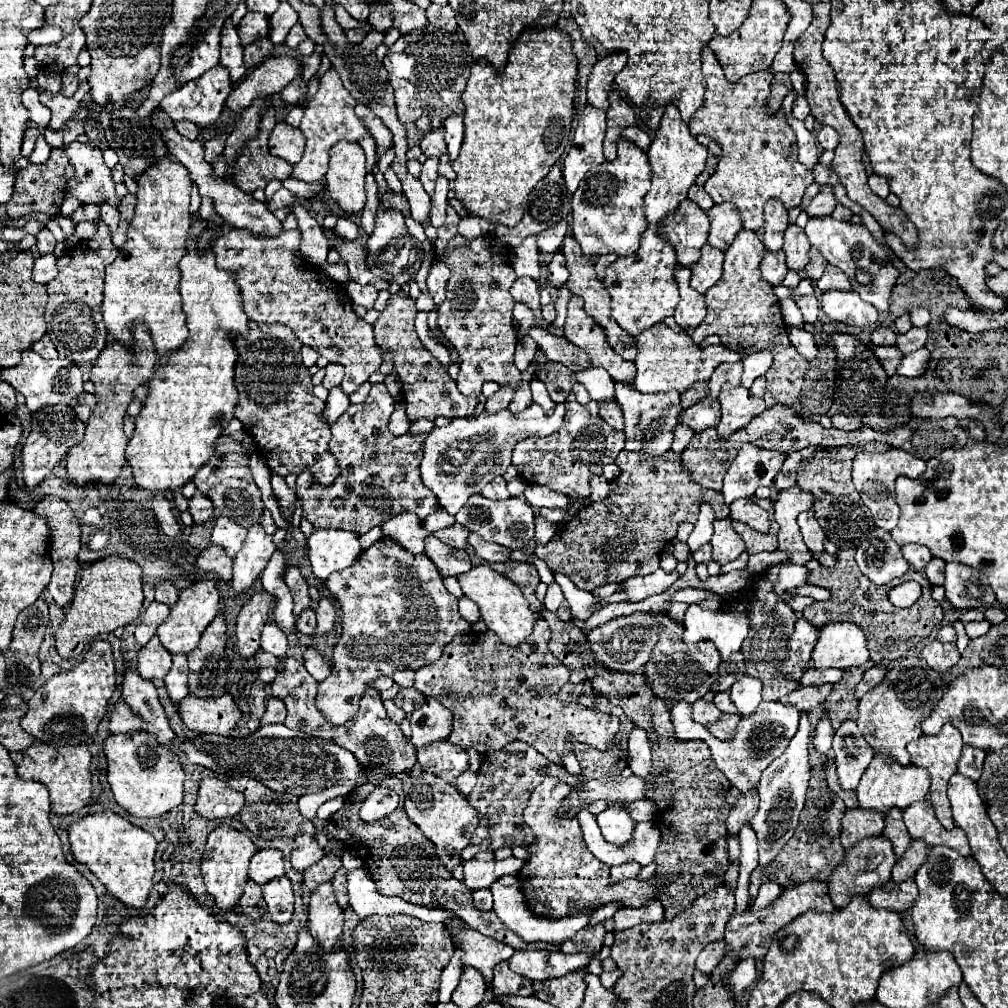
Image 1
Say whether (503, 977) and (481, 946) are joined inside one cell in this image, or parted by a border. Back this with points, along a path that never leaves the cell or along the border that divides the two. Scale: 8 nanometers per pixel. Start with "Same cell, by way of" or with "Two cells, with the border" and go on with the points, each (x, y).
Two cells, with the border (491, 992), (493, 990), (492, 981), (494, 967), (498, 963), (500, 963), (500, 961), (508, 960)

